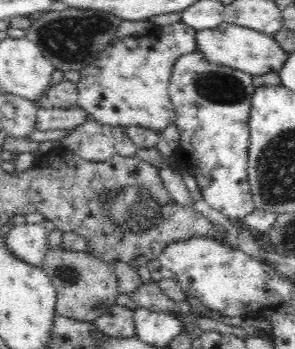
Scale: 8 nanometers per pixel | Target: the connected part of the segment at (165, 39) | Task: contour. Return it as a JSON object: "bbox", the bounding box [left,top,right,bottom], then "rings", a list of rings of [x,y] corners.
{"bbox":[77,22,197,134],"rings":[[[175,22],[171,26],[153,26],[145,36],[113,38],[109,46],[97,54],[95,64],[81,70],[81,80],[77,82],[77,102],[91,118],[111,128],[139,126],[163,134],[167,126],[175,124],[177,120],[177,112],[169,94],[173,68],[179,58],[197,52],[195,34],[195,28]]]}

